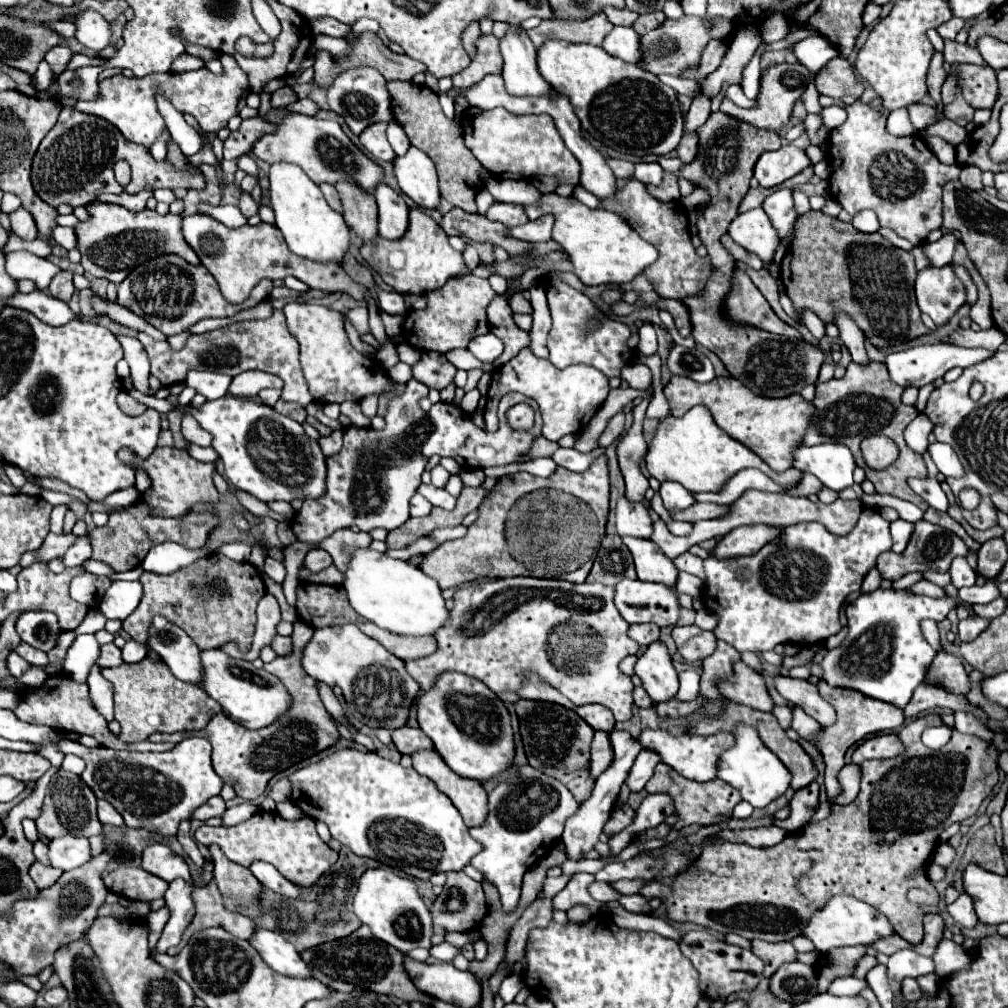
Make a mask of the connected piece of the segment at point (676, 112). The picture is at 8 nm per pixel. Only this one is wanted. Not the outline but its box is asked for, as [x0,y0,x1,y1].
[538,40,684,156]

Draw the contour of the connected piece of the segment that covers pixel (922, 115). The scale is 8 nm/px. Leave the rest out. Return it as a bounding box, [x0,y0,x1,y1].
[908,104,944,130]

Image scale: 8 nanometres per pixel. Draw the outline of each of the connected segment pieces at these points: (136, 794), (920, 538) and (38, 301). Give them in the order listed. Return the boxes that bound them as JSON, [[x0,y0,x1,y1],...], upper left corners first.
[[58,738,224,836],[878,520,968,580],[6,292,76,326]]

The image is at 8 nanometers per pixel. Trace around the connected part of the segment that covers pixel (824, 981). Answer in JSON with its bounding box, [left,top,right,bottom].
[816,946,866,992]

